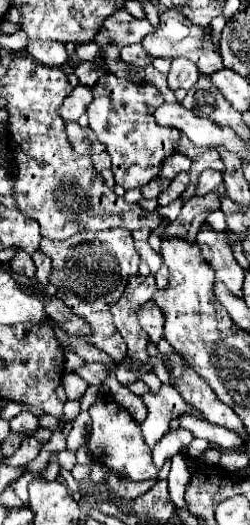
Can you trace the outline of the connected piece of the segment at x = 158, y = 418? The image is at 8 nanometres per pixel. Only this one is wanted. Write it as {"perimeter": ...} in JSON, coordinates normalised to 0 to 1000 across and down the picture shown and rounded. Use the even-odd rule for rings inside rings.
{"perimeter":[[[648,733],[640,749],[584,749],[576,768],[592,775],[592,798],[568,806],[568,829],[592,851],[616,851],[616,844],[680,817],[680,802],[720,798],[728,790],[768,790],[784,798],[816,798],[792,779],[752,771],[696,737]]]}

